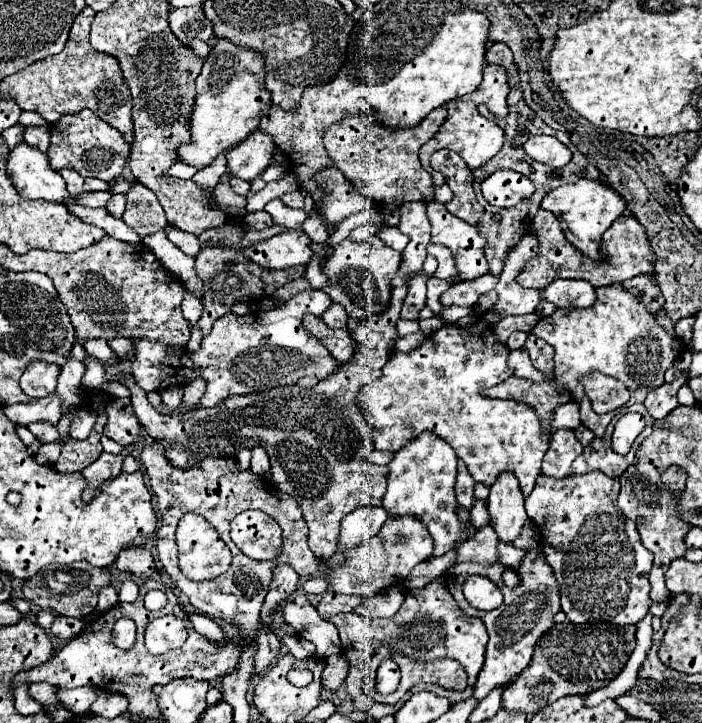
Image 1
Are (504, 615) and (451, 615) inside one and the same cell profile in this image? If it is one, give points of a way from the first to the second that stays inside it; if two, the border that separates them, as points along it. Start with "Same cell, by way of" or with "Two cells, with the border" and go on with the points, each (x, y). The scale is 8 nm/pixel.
Two cells, with the border (443, 579), (450, 593), (454, 596), (458, 607), (466, 615), (482, 620), (489, 635), (485, 663), (474, 685), (473, 695)

